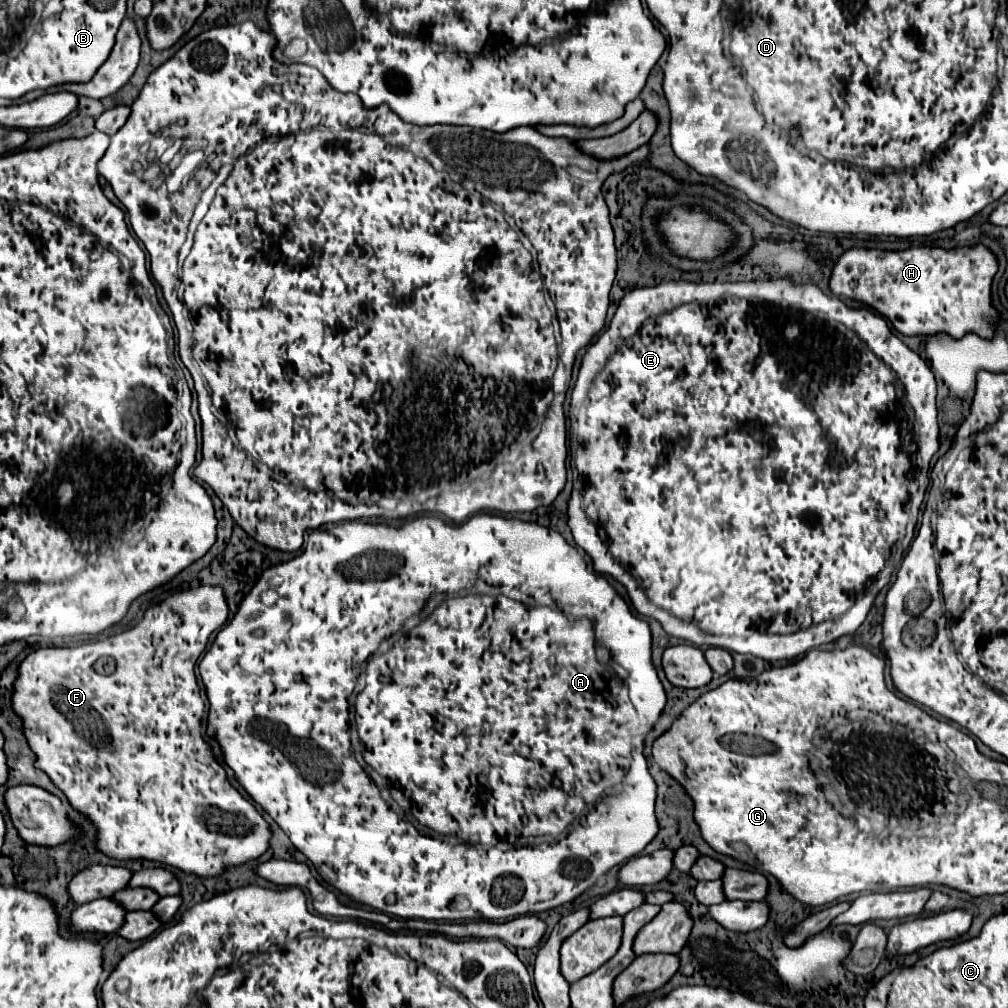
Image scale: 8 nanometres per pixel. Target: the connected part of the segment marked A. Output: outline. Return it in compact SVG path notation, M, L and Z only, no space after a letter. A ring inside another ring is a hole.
M476 514L476 516L472 516L472 518L470 518L470 520L466 520L466 522L462 522L462 524L450 524L450 522L444 522L444 520L442 520L442 518L434 518L434 516L418 516L418 518L412 518L412 520L408 520L408 522L404 522L404 524L400 524L400 526L392 526L392 524L384 524L384 522L344 522L344 524L336 524L336 526L330 526L330 528L320 528L320 530L312 530L312 532L310 532L310 536L308 536L308 542L306 542L306 548L304 548L304 550L302 550L302 554L298 554L298 556L296 556L296 558L292 558L292 560L288 560L288 562L280 562L280 564L276 564L276 566L272 566L272 568L268 568L268 570L264 570L264 572L262 572L262 576L260 576L260 578L258 578L258 580L256 580L256 584L254 584L254 586L252 586L252 590L250 590L250 592L248 592L248 594L246 594L246 596L244 596L244 598L242 598L242 602L240 602L240 608L238 608L238 612L236 612L236 614L234 614L234 618L232 618L232 620L230 620L230 622L228 622L228 624L226 624L226 626L224 626L224 630L220 630L220 632L218 632L218 634L216 634L216 640L214 640L214 644L212 644L212 646L210 646L210 650L208 650L208 652L206 652L206 654L204 654L204 658L202 658L202 662L200 662L200 666L198 666L198 668L200 668L200 676L202 676L202 682L204 682L204 688L206 688L206 696L208 696L208 700L210 700L210 712L208 712L208 728L206 728L206 734L208 734L208 736L210 736L210 738L214 738L214 740L216 740L216 742L218 742L218 746L220 746L220 750L222 750L222 754L224 754L224 762L226 762L226 764L228 764L228 766L230 766L230 768L232 768L232 772L234 772L234 776L236 776L236 780L238 780L238 782L240 782L240 784L242 784L242 786L244 786L244 790L246 790L246 792L248 792L248 794L250 794L250 798L252 798L252 800L254 800L254 802L256 802L256 804L260 804L260 806L262 806L262 810L264 810L264 812L268 812L268 814L270 814L270 818L272 818L272 820L274 820L274 822L276 822L276 824L278 824L278 826L280 826L280 828L282 828L282 830L284 830L284 832L286 832L286 836L288 836L288 838L290 838L290 842L292 842L292 844L294 844L294 846L296 846L296 848L298 848L298 850L300 850L300 852L302 852L302 854L304 854L304 856L306 856L306 858L308 858L308 860L310 860L310 862L312 862L312 864L314 864L314 868L316 868L316 870L318 870L318 874L320 874L320 876L322 876L322 878L324 878L324 880L326 880L326 882L328 882L328 884L330 884L330 886L334 886L334 888L336 888L336 890L340 890L340 892L342 892L342 894L346 894L346 896L348 896L348 898L352 898L352 900L356 900L356 902L360 902L360 904L364 904L364 906L370 906L370 908L372 908L372 910L378 910L378 912L384 912L384 914L394 914L394 916L398 916L398 918L404 918L404 920L408 920L408 918L422 918L422 920L450 920L450 922L464 922L464 920L510 920L510 918L516 918L516 916L524 916L524 914L538 914L538 912L546 912L546 910L552 910L552 908L556 908L556 906L562 906L562 904L566 904L566 902L572 902L572 900L576 900L576 898L578 898L578 896L580 896L580 894L582 894L582 892L586 892L586 890L588 890L588 888L592 888L592 886L594 886L594 884L596 884L596 880L598 880L598 878L600 878L600 876L604 876L604 874L606 874L606 872L608 872L608 870L610 870L610 868L614 868L614 866L618 866L618 864L624 864L624 862L628 862L628 860L630 860L630 858L634 858L634 856L636 856L636 854L640 854L640 852L642 852L642 850L644 850L644 848L646 848L646 846L648 846L648 844L650 844L650 842L652 842L652 840L654 840L654 838L656 838L656 832L658 832L658 830L660 830L660 826L658 826L658 820L656 820L656 804L654 804L654 802L656 802L656 782L654 782L654 778L652 778L652 774L650 774L650 770L648 770L648 762L646 762L646 758L644 758L644 755L643 755L643 750L644 750L644 741L645 741L645 737L646 737L646 736L647 736L647 734L648 734L648 733L649 733L649 732L650 732L650 731L651 731L651 730L652 730L652 727L653 727L653 725L654 725L654 724L655 724L655 722L656 722L656 721L657 721L657 720L658 720L658 719L659 719L659 718L660 718L660 714L662 714L662 710L664 710L664 706L666 706L666 694L664 694L664 688L662 688L662 682L660 682L660 680L658 680L658 674L656 674L656 668L654 668L654 666L652 666L652 632L650 632L650 626L648 626L648 622L646 622L646 620L640 620L640 618L636 618L636 616L634 616L634 614L632 614L632 612L630 612L630 608L628 608L628 604L626 604L626 600L624 600L624 598L622 598L622 596L620 596L620 594L618 594L618 590L616 590L616 588L614 588L614 586L612 586L612 584L610 584L610 582L608 582L608 578L606 578L606 576L604 576L604 574L596 574L596 572L594 572L594 568L590 568L590 566L588 566L588 562L586 562L586 558L584 558L584 556L582 556L582 554L580 554L580 552L578 552L578 548L574 548L574 546L570 546L570 544L568 544L568 542L566 542L566 540L564 540L564 538L562 538L562 534L560 534L560 532L556 532L556 530L550 530L550 528L544 528L544 526L540 526L540 524L536 524L536 522L524 522L524 520L512 520L512 518L504 518L504 516L498 516L498 514ZM476 578L482 578L482 580L484 580L484 582L482 582L482 581L477 581L477 583L476 583L476 584L475 584L475 586L474 586L474 588L473 588L473 589L474 589L474 591L476 591L476 592L477 592L477 593L481 593L481 594L476 594L476 592L468 592L468 594L462 594L462 596L450 596L450 598L446 598L446 600L444 600L444 602L442 602L442 603L441 603L441 604L440 604L440 605L439 605L439 606L438 606L438 607L437 607L437 608L436 608L436 610L435 610L435 612L433 612L433 613L432 613L432 614L431 614L431 615L430 615L430 616L428 616L428 618L426 618L426 620L422 620L422 622L420 622L420 624L418 624L418 626L414 626L414 628L410 628L410 630L408 630L408 632L404 632L404 631L405 631L405 630L403 630L403 628L402 628L402 626L403 626L403 623L404 623L404 618L408 618L408 616L410 616L410 614L414 614L414 612L418 612L418 610L420 610L420 608L422 608L422 606L424 606L424 602L426 602L426 598L428 598L428 596L432 596L432 594L438 594L438 592L444 592L444 594L454 594L454 592L458 592L458 590L460 590L460 588L466 588L466 586L472 586L472 584L474 584L474 582L476 582ZM266 588L274 588L274 590L276 590L276 592L278 592L278 602L276 602L276 604L274 604L274 606L264 606L264 604L262 604L262 602L260 602L260 594L262 594L262 590L266 590ZM398 631L399 631L399 632L402 632L402 633L403 633L403 632L404 632L404 634L398 634L398 642L394 642L394 646L392 646L392 648L390 648L390 650L386 650L386 652L384 652L384 654L380 654L380 652L374 652L374 650L376 650L376 648L378 648L378 644L380 644L380 640L384 640L384 639L388 639L388 638L389 638L389 637L394 637L394 636L396 636L396 635L397 635L397 632L398 632ZM596 638L598 638L598 644L600 644L600 648L604 648L604 650L608 650L608 652L610 652L610 660L608 660L608 664L610 664L610 666L612 666L612 668L614 668L614 670L616 670L616 672L618 672L618 676L622 676L622 678L624 678L624 680L630 680L630 684L628 684L628 690L629 690L629 697L620 697L620 700L619 700L619 701L617 701L617 700L616 700L616 698L614 698L614 697L613 697L613 696L612 696L612 692L616 692L616 686L622 686L622 688L626 688L626 684L624 684L624 682L622 682L622 680L620 680L620 678L618 678L618 676L616 676L616 674L614 674L614 672L612 672L612 670L610 670L610 668L608 668L608 666L606 666L606 664L602 664L602 662L600 662L600 660L598 660L598 654L596 654L596 652L598 652L598 648L596 648ZM364 660L368 660L368 664L366 664L366 668L364 668L364 670L362 670L362 676L364 676L364 680L366 680L366 683L365 683L365 682L359 682L359 684L357 684L357 685L356 685L356 686L355 686L355 689L354 689L354 684L356 684L356 682L358 682L358 676L360 676L360 670L358 670L358 666L360 666L360 662L364 662ZM348 696L350 696L350 697L349 697L349 700L350 700L350 702L351 702L351 703L352 703L352 705L354 705L354 712L355 712L355 716L354 716L354 724L355 724L355 728L356 728L356 730L357 730L357 733L358 733L358 737L359 737L359 739L360 739L360 740L361 740L361 742L362 742L362 743L363 743L363 744L364 744L364 750L362 750L362 758L364 758L364 760L366 760L366 764L368 764L368 766L372 766L372 768L374 768L374 770L376 770L376 772L378 772L378 774L380 774L380 776L382 776L382 778L384 778L384 780L388 780L388 784L390 784L390 788L392 788L392 792L390 792L390 794L392 794L392 798L394 798L394 800L396 800L396 802L398 802L398 804L400 804L400 808L402 808L402 810L406 810L406 812L410 812L410 814L412 814L412 816L414 816L414 818L416 818L416 820L418 820L418 822L420 822L420 824L422 824L422 826L424 826L424 828L430 828L430 830L432 830L432 832L436 832L436 834L446 834L446 835L448 835L448 836L456 836L456 838L460 838L460 840L462 840L462 842L464 842L464 844L448 844L448 842L446 842L446 840L440 840L440 838L432 838L432 836L424 836L424 834L422 834L422 832L418 832L418 830L416 830L416 828L414 828L414 826L412 826L412 824L410 824L410 822L408 822L408 820L406 820L406 818L402 818L402 816L400 816L400 814L396 814L396 812L392 812L392 808L390 808L390 806L388 806L388 802L384 802L384 800L382 800L382 798L380 798L380 794L378 794L378 788L376 788L376 786L374 786L374 784L372 784L372 782L370 782L370 780L368 780L368 776L366 776L366 774L364 774L364 772L362 772L362 770L360 770L360 766L358 766L358 762L356 762L356 760L354 760L354 756L352 756L352 748L350 748L350 736L348 736L348 730L346 730L346 726L348 726L348 712L350 712L350 702L348 702ZM620 780L624 780L624 782L622 782L622 792L614 792L614 794L610 794L610 792L612 792L612 788L616 788L616 784L620 784ZM562 834L564 834L564 838L562 838L562 840L560 840L560 842L554 842L554 844L546 844L546 842L544 842L544 844L536 844L536 846L516 846L516 848L514 848L514 850L508 850L508 848L512 848L512 846L514 846L514 842L516 842L516 840L518 840L518 838L530 838L530 836L554 836L554 838L556 838L556 836L562 836ZM462 896L464 896L464 898L468 898L468 900L470 900L470 908L468 908L468 910L450 910L450 908L448 908L448 902L450 902L450 900L452 900L452 898L462 898Z

